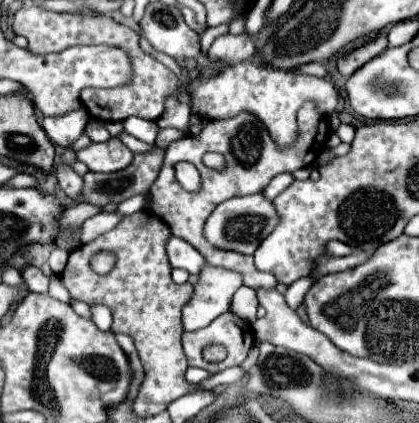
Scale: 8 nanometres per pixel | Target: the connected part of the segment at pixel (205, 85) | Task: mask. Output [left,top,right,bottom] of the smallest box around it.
[192,63,338,149]

